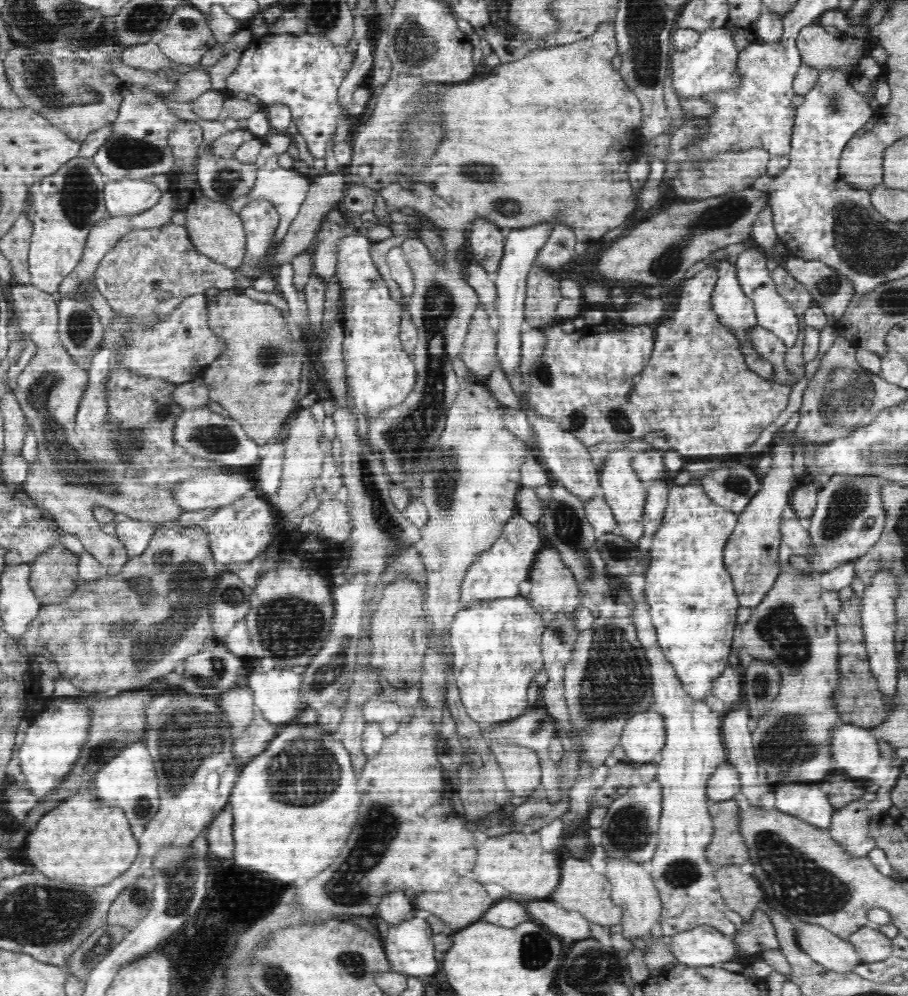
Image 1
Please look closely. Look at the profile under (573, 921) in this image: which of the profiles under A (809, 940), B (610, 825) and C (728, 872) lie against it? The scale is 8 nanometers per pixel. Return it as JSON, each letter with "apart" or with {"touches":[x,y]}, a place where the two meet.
{"A":"apart","B":"apart","C":"apart"}

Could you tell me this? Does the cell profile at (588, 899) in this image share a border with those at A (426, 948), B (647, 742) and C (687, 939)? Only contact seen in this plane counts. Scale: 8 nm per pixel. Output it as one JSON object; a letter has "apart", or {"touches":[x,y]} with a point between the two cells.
{"A":"apart","B":"apart","C":"apart"}

